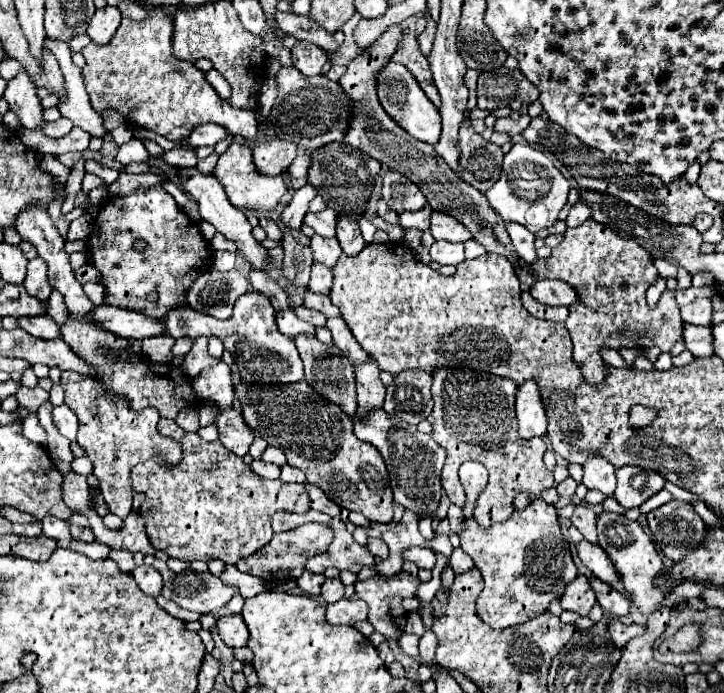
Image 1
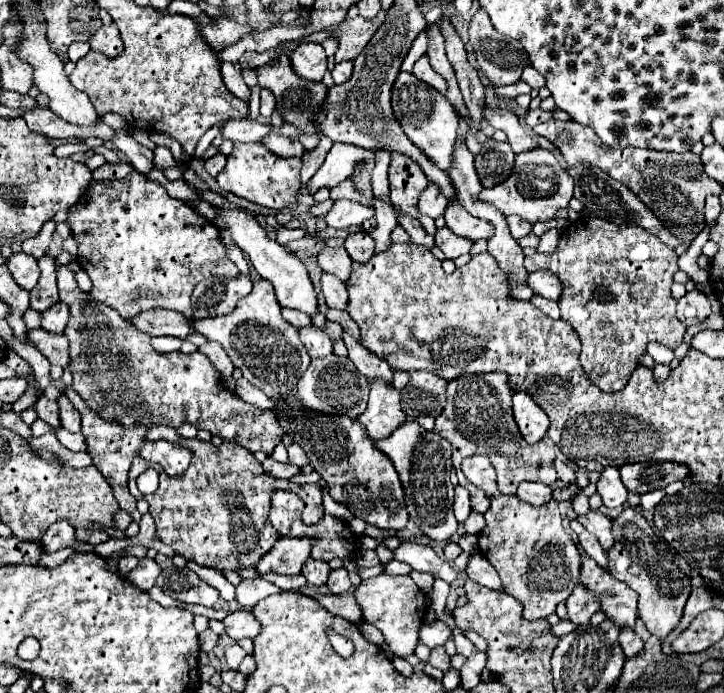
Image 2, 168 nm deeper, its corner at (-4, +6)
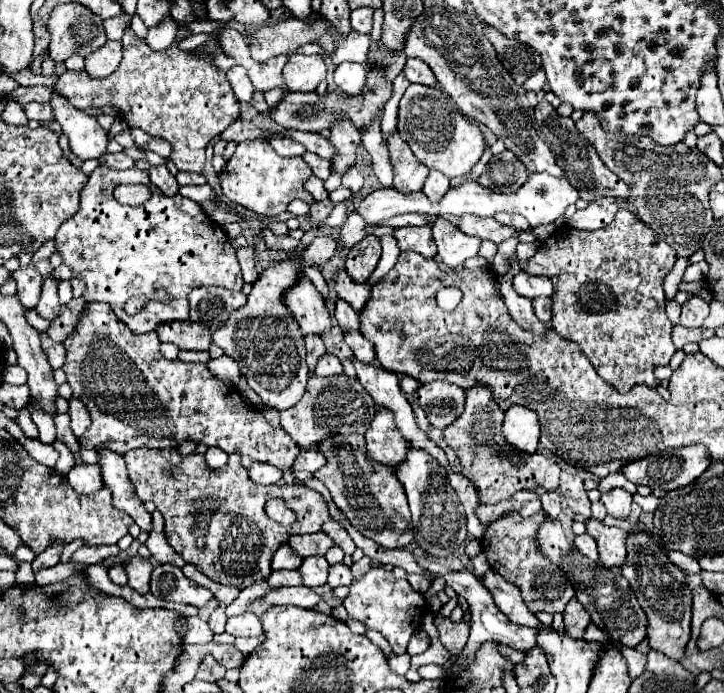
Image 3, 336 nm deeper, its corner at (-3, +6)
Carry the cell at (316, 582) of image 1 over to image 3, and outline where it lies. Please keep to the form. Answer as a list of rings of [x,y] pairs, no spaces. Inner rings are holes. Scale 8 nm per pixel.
[[[322,555],[306,557],[298,571],[302,575],[302,585],[320,587],[326,583],[326,577],[328,577],[328,561]]]

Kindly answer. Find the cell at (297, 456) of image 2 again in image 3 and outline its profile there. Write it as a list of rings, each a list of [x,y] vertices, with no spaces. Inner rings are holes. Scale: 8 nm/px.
[[[310,449],[310,451],[304,451],[304,453],[300,453],[300,455],[296,457],[292,469],[314,473],[314,471],[318,471],[318,469],[324,467],[324,465],[326,465],[326,457],[324,457],[322,453],[318,453],[318,451],[312,451],[312,449]]]

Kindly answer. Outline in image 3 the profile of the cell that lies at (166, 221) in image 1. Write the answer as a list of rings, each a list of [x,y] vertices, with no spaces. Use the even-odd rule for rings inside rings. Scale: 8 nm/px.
[[[100,165],[94,169],[94,173],[89,175],[88,182],[80,192],[80,211],[70,217],[56,235],[56,251],[62,255],[64,263],[72,269],[72,275],[78,277],[84,285],[84,299],[88,303],[108,303],[114,311],[114,315],[134,333],[142,335],[148,331],[154,331],[162,323],[170,321],[186,321],[188,319],[188,293],[190,287],[202,287],[202,285],[216,285],[224,289],[234,289],[240,291],[244,281],[242,281],[242,271],[240,263],[236,259],[236,249],[230,245],[226,231],[214,223],[198,203],[192,199],[186,199],[182,195],[176,197],[164,197],[160,189],[152,189],[152,199],[146,201],[140,207],[130,207],[130,205],[120,205],[114,199],[114,189],[122,183],[144,183],[150,189],[154,187],[150,183],[150,177],[146,171],[140,171],[138,167],[132,169],[112,169],[106,165]],[[154,289],[166,289],[168,291],[168,301],[146,301],[144,307],[128,317],[124,313],[124,303],[130,297],[136,295],[150,295]]]

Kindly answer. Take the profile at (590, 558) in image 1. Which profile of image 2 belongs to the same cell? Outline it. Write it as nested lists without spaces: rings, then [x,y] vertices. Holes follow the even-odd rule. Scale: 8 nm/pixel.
[[[583,531],[583,533],[579,535],[579,545],[583,547],[583,551],[585,551],[589,557],[593,557],[603,569],[607,569],[607,553],[603,551],[603,547],[601,547],[601,543],[597,541],[595,535],[591,535],[589,531]]]

